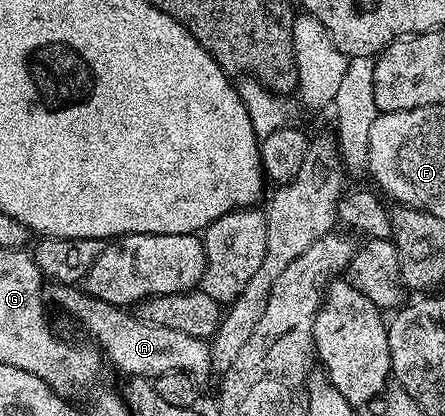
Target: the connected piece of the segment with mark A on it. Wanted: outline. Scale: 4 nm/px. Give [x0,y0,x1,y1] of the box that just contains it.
[47,283,214,382]

